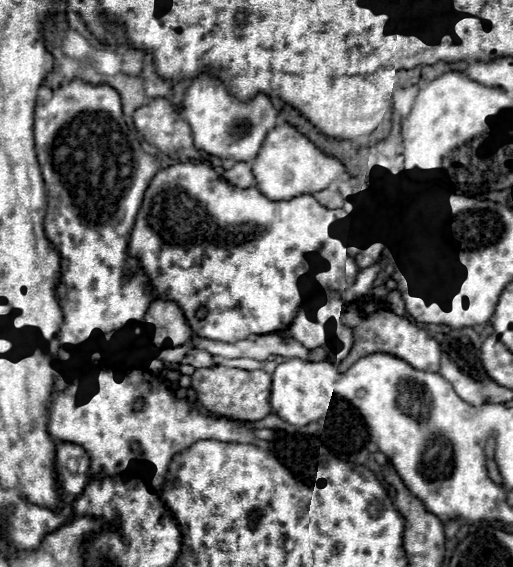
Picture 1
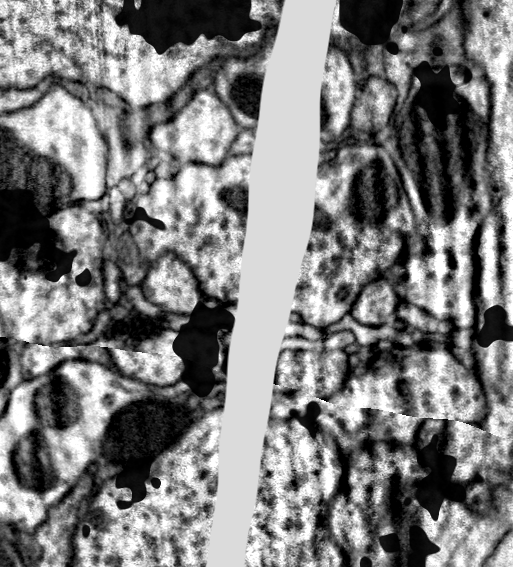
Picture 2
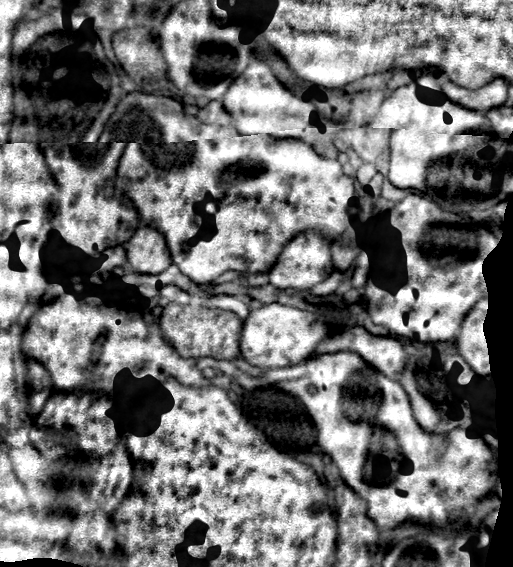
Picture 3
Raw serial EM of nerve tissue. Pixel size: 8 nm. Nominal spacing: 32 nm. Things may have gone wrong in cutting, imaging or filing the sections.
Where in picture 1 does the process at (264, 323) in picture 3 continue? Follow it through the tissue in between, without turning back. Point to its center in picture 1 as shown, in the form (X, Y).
(304, 393)

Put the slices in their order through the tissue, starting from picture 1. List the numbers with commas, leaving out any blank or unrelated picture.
1, 2, 3

